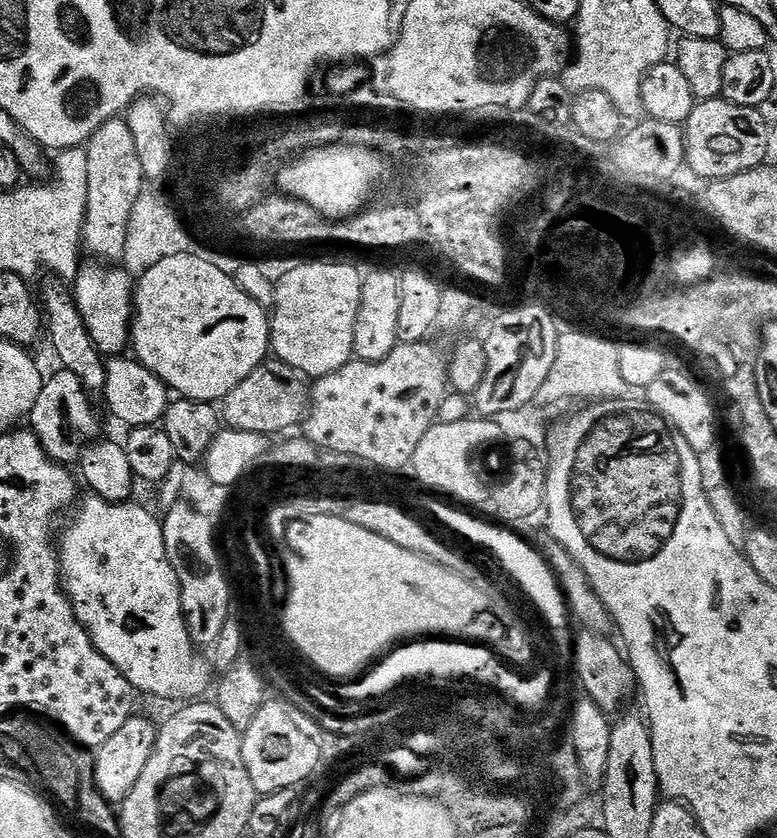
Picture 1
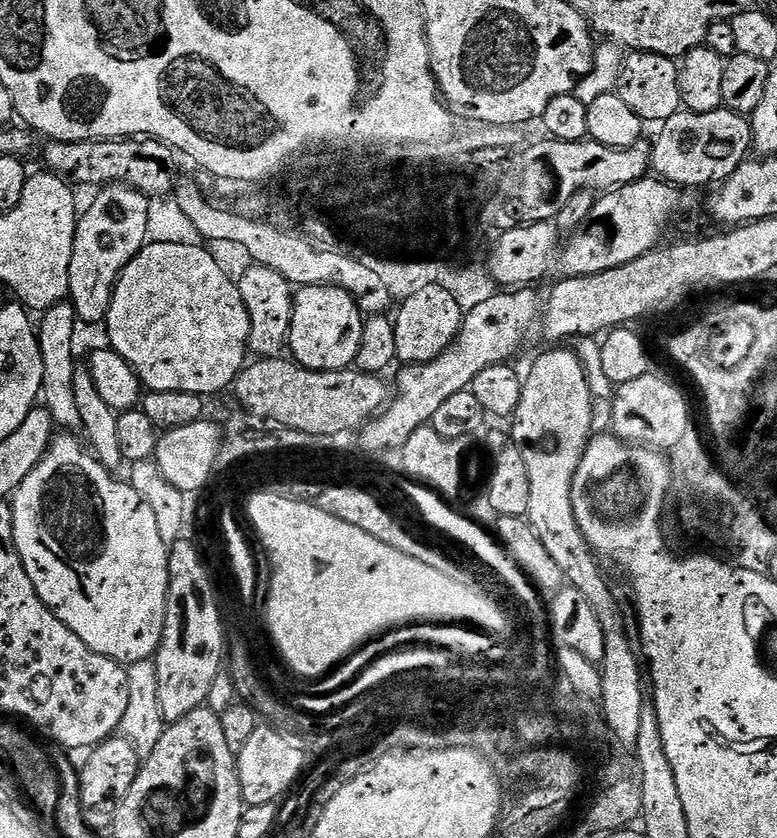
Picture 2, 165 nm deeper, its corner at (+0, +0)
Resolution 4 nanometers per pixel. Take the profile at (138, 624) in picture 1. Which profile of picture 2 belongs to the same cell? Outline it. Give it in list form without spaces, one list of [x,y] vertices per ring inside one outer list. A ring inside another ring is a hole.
[[[60,434],[53,439],[44,451],[44,457],[26,474],[26,478],[16,487],[16,491],[10,500],[12,510],[12,529],[14,530],[14,542],[18,554],[22,558],[22,566],[34,582],[34,590],[38,598],[42,598],[45,606],[59,618],[64,625],[90,650],[98,654],[108,656],[112,660],[117,660],[125,666],[134,663],[140,663],[143,660],[152,660],[156,652],[160,649],[162,634],[164,633],[164,619],[166,618],[166,602],[168,601],[168,549],[169,545],[162,540],[161,532],[158,530],[157,519],[150,510],[150,506],[140,496],[138,490],[132,488],[130,483],[123,479],[115,480],[113,473],[107,468],[103,468],[96,457],[92,455],[87,447],[82,446],[75,440],[76,436],[72,434]]]

